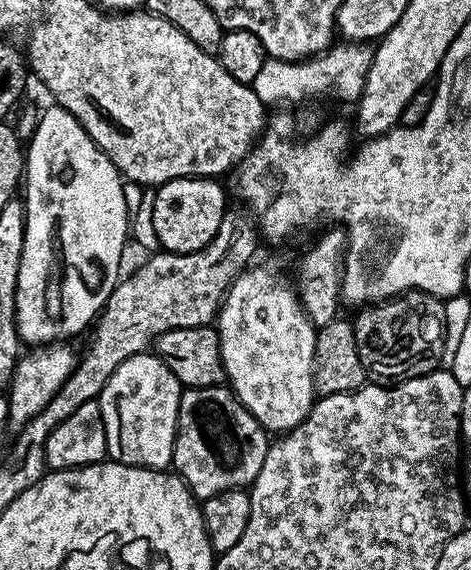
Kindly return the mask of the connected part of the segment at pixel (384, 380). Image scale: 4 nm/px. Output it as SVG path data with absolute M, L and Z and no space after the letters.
M405 291L385 303L367 305L353 316L356 349L367 380L378 385L397 385L417 375L427 375L441 364L446 340L445 302L423 291Z

